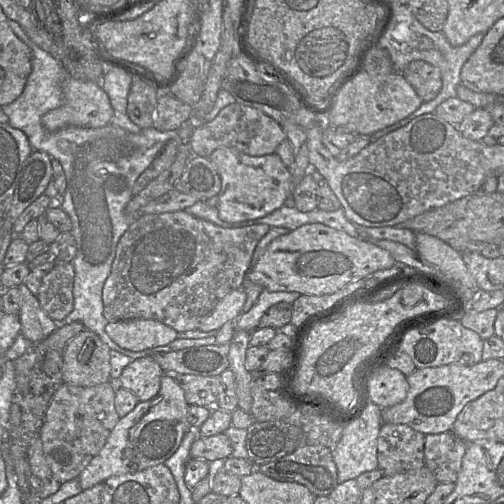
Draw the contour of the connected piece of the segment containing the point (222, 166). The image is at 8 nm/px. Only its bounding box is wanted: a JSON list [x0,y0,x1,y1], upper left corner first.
[208,147,291,223]

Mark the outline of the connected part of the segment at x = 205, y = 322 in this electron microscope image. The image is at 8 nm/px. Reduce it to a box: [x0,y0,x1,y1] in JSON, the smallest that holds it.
[198,287,246,332]

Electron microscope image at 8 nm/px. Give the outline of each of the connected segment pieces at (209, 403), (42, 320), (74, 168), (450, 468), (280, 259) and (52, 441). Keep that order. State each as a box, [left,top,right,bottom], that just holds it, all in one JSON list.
[[171,374,221,408],[18,283,58,344],[1,19,216,360],[425,431,468,483],[247,223,396,295],[39,382,120,482]]

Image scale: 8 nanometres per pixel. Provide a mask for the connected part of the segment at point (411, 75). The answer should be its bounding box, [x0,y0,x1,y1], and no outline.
[402,60,442,102]

